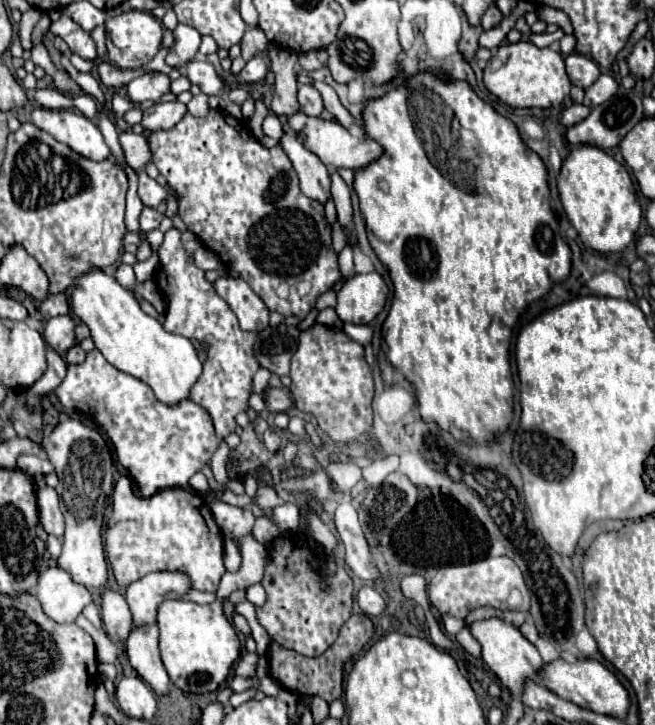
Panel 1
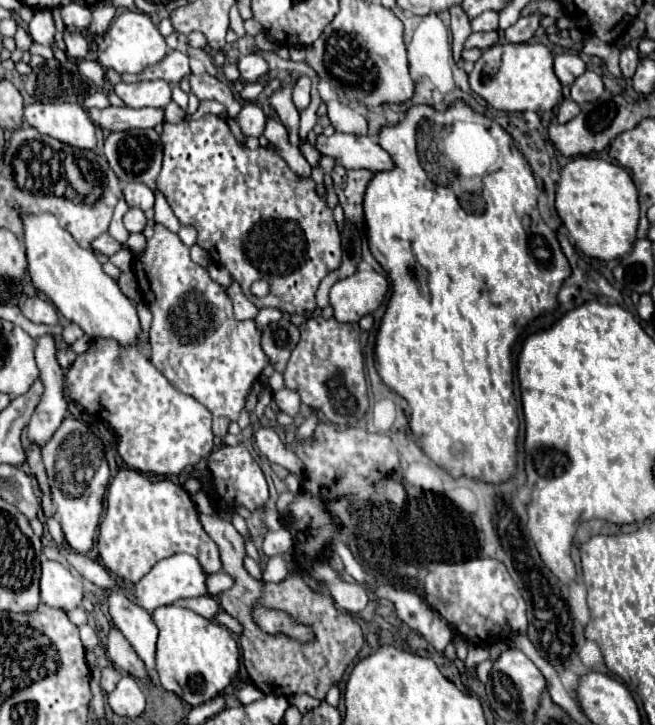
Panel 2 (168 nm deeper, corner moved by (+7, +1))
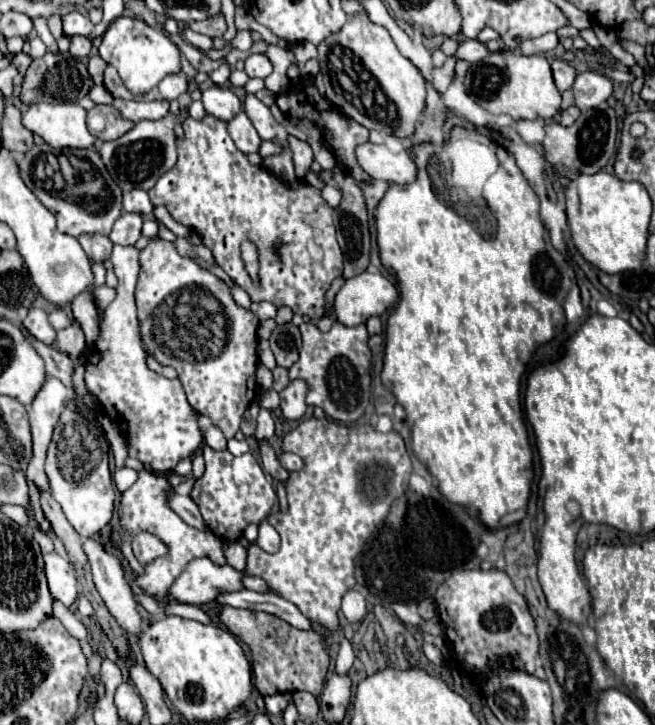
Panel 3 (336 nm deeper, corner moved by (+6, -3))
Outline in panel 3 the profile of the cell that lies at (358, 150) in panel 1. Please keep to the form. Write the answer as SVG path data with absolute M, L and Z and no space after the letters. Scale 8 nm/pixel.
M366 142L356 148L356 156L358 164L376 180L384 180L398 186L416 180L416 162L408 150L394 154L386 146Z

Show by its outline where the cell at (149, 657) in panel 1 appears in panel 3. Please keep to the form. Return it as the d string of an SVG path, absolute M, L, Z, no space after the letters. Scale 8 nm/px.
M88 538L84 540L84 552L88 556L88 562L90 562L90 568L92 568L92 576L94 576L94 584L96 584L96 590L100 592L106 608L110 610L110 614L118 620L118 624L124 628L126 634L130 636L138 636L140 632L140 614L138 614L138 604L134 600L134 594L130 590L130 584L126 580L126 574L124 574L124 564L122 564L122 558L118 554L112 554L106 550L106 546L96 538Z

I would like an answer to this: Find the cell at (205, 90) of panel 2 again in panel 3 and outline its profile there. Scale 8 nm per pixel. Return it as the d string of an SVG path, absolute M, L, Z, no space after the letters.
M212 86L212 88L204 90L202 102L210 116L224 120L224 122L232 120L242 110L242 102L238 100L238 96L226 88L220 88L220 86Z

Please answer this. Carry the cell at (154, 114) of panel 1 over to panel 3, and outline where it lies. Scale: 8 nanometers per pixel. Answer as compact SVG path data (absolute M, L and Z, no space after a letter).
M94 106L92 110L88 110L86 124L90 128L90 134L102 142L116 140L134 126L130 120L124 120L114 106Z

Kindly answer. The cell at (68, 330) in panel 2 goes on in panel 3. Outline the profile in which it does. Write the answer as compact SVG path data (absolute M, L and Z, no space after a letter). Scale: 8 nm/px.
M68 326L64 330L58 330L58 338L56 338L56 348L64 354L68 354L72 360L78 360L84 350L86 350L86 342L84 342L84 334L78 326Z

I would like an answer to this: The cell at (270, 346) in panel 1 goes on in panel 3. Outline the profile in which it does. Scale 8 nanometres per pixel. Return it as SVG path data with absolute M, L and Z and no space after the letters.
M294 324L276 326L276 330L270 336L270 348L276 356L278 366L290 368L298 360L298 350L300 350L298 328Z

